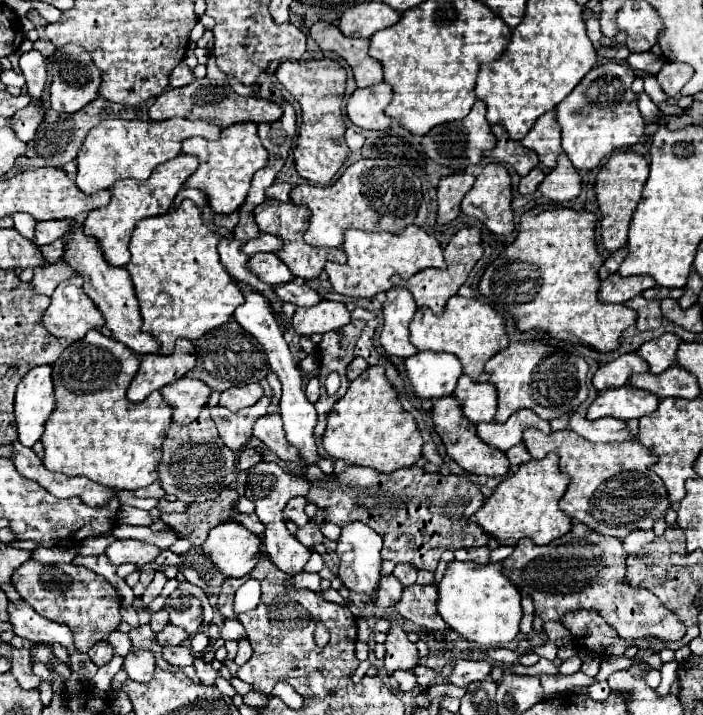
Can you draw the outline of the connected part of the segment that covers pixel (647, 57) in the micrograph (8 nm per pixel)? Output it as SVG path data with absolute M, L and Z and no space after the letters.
M651 51L631 53L626 61L632 69L651 75L656 75L664 64L664 58Z

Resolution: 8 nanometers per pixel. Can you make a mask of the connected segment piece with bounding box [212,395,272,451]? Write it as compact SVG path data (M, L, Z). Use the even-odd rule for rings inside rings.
M264 395L256 405L246 407L242 411L230 411L226 407L212 407L212 419L220 431L222 441L232 451L238 451L246 445L246 441L252 437L252 423L258 415L264 415L272 403L272 397Z

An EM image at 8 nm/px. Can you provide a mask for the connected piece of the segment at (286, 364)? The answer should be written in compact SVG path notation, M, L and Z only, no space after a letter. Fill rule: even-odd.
M236 281L236 285L240 287L240 291L244 293L244 305L240 305L236 311L234 311L234 319L242 325L244 331L248 331L264 349L266 357L268 357L268 363L270 363L270 369L280 377L282 381L282 399L280 399L280 413L282 413L282 421L284 421L284 431L286 431L286 439L292 447L298 449L298 455L304 463L318 463L320 455L318 455L318 447L314 443L314 437L312 437L312 431L316 427L316 411L314 411L314 405L306 399L304 395L304 389L302 389L302 373L298 369L298 363L296 359L292 357L284 337L282 337L282 331L278 327L278 321L276 321L276 313L272 311L272 305L270 301L254 291L254 289L248 289L248 285Z

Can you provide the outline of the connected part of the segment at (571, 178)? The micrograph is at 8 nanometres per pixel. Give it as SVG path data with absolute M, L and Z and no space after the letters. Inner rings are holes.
M560 153L558 165L546 175L538 191L554 203L564 203L564 201L576 199L580 195L580 187L582 187L582 179L578 171L570 163L570 159L564 153Z

